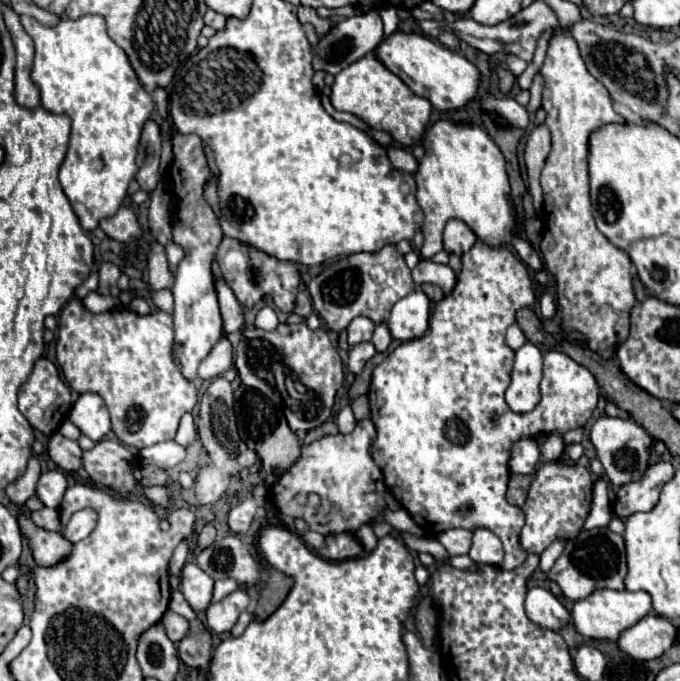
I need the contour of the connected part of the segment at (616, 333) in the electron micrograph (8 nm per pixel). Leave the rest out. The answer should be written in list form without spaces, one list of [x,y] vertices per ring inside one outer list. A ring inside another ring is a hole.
[[[569,30],[553,34],[541,76],[545,80],[545,124],[551,132],[551,154],[541,170],[545,214],[541,252],[545,268],[555,282],[563,332],[581,332],[585,344],[601,352],[619,346],[629,336],[629,312],[635,304],[635,294],[629,256],[597,230],[591,214],[587,172],[589,136],[607,124],[625,124],[625,118],[613,110],[609,90],[589,74]]]

